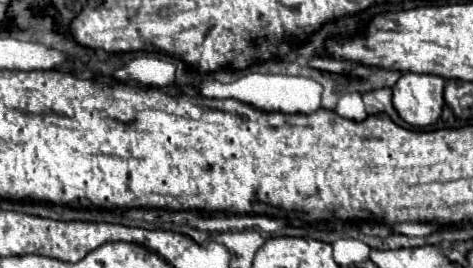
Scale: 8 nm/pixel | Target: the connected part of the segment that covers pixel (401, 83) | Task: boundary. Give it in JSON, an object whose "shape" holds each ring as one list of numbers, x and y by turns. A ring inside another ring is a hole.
{"shape":[[404,73,394,85,394,109,412,127,436,125,444,109,444,77]]}

